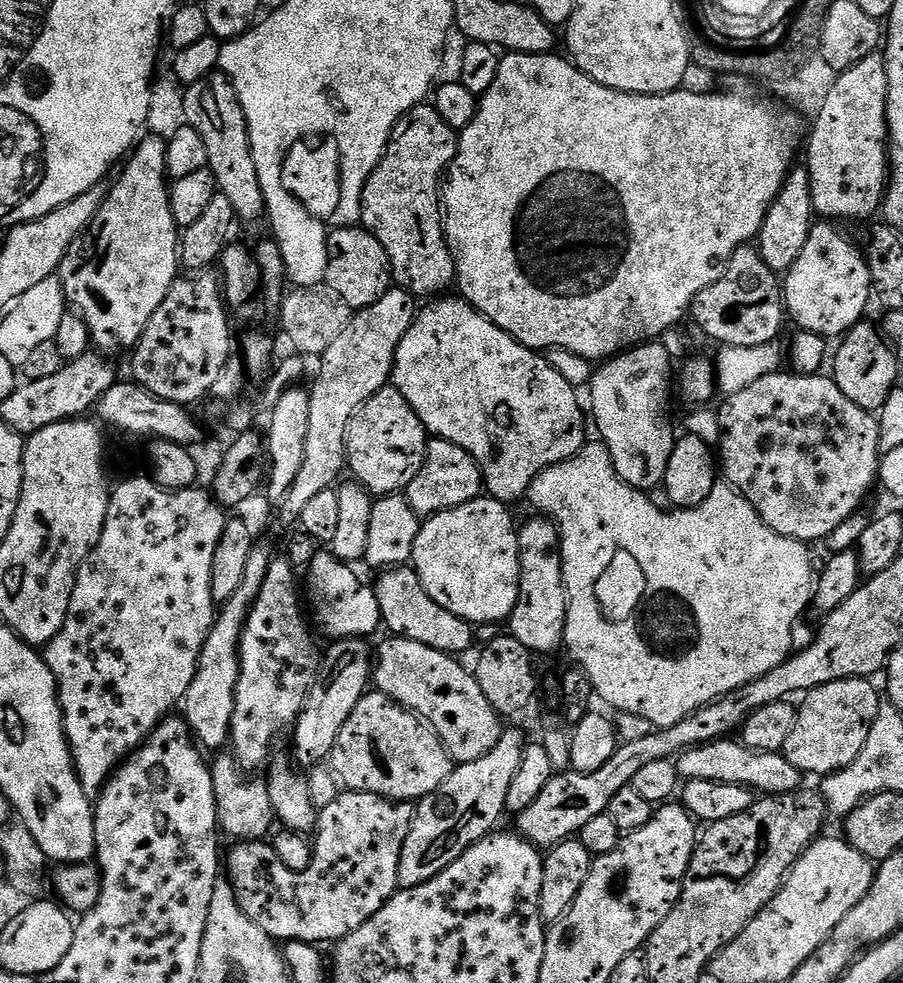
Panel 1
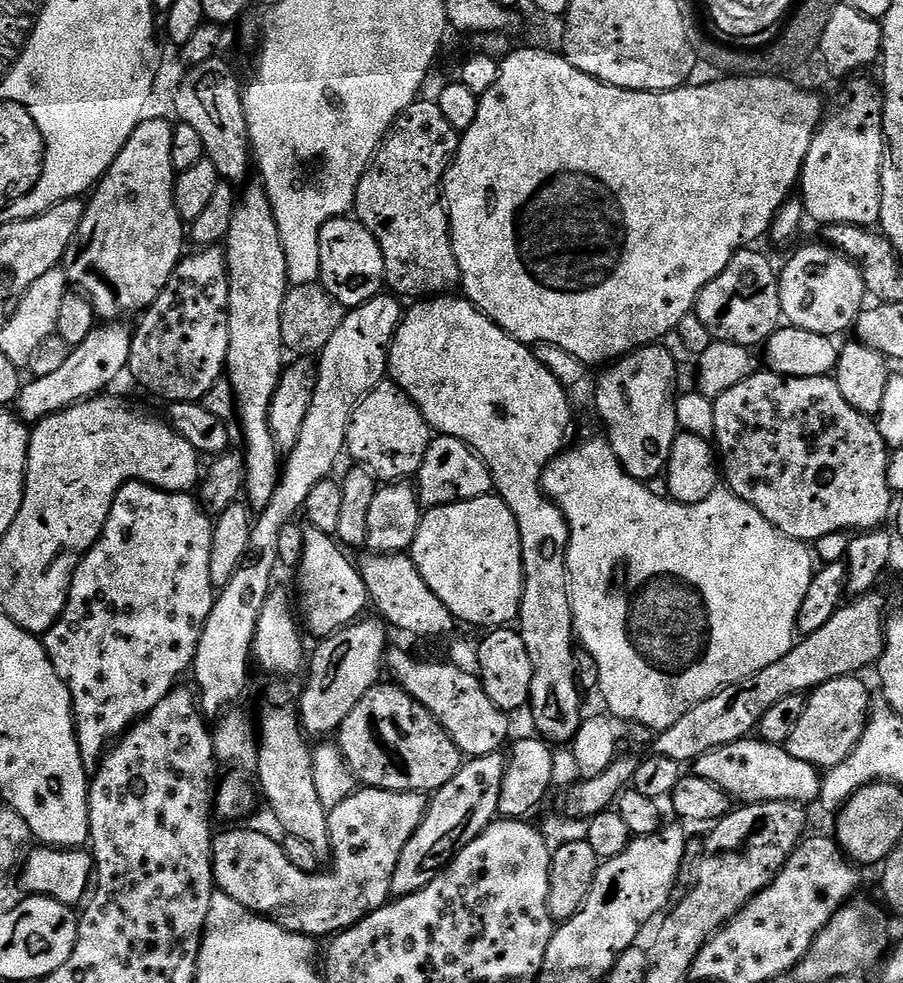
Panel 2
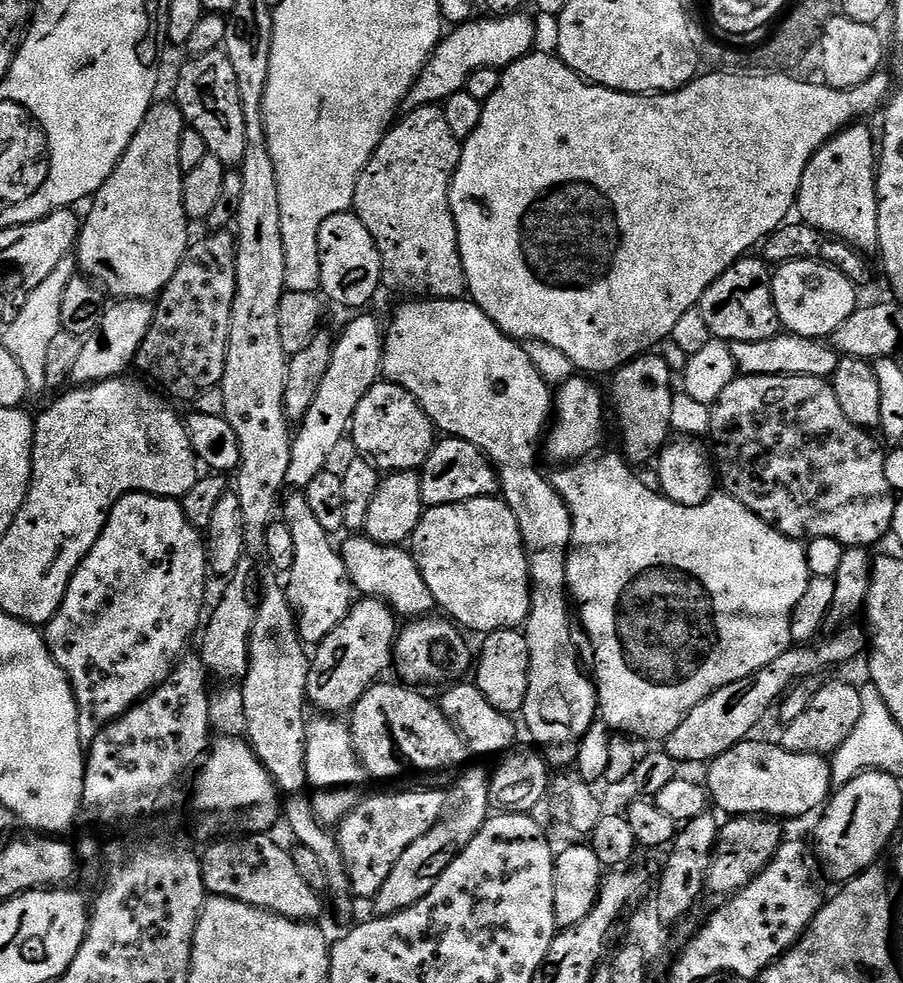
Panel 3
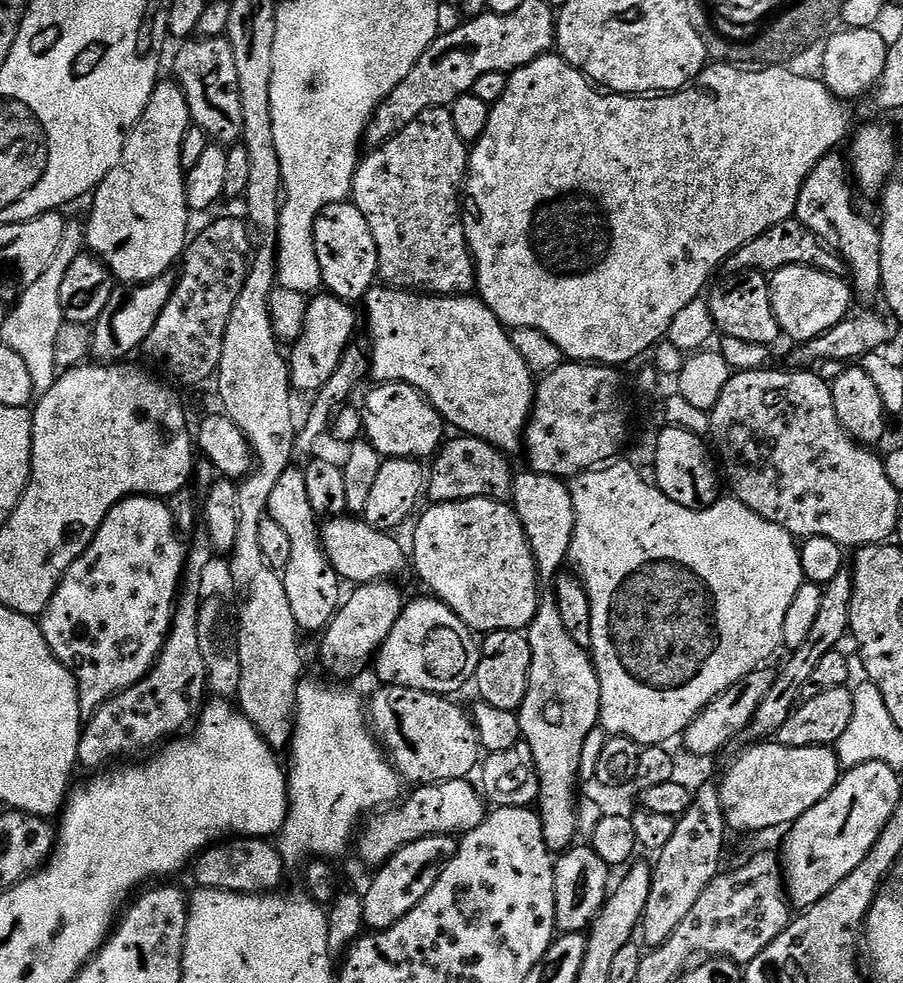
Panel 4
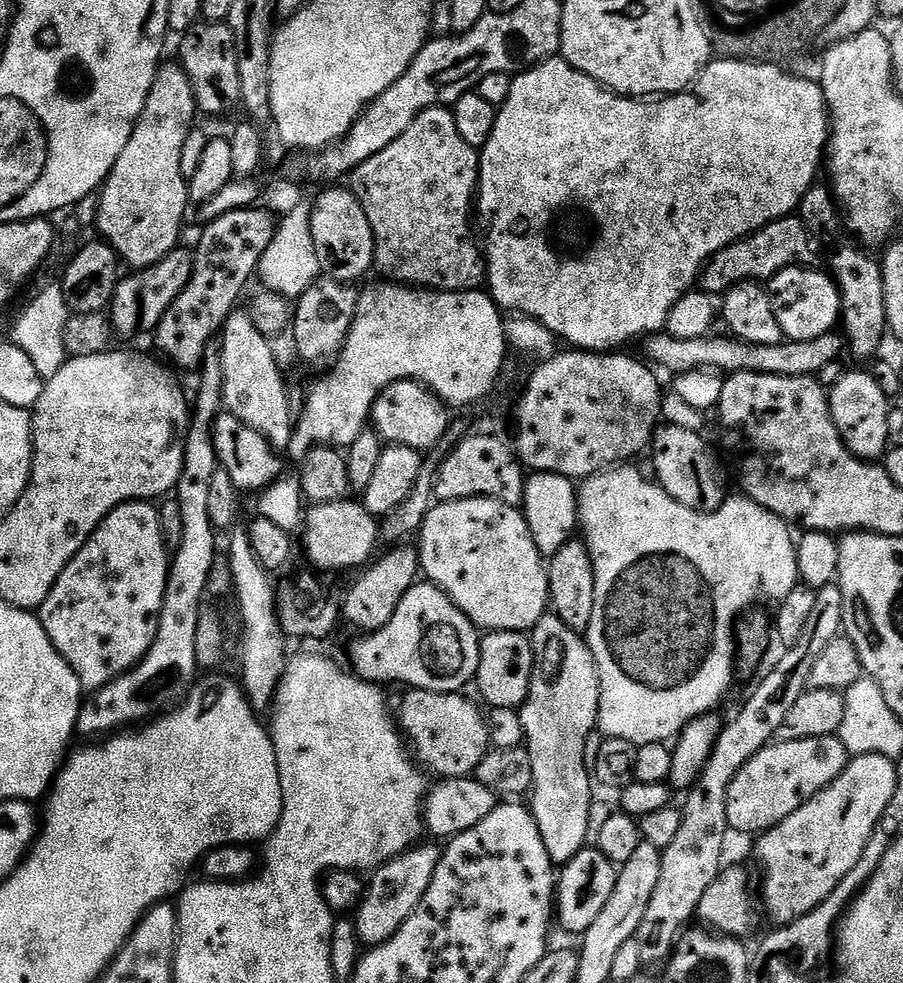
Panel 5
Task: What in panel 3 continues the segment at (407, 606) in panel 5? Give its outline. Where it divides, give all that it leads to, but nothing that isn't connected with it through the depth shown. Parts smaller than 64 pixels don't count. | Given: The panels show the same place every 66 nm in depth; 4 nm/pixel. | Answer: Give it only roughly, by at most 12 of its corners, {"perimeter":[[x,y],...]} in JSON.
{"perimeter":[[447,619],[411,621],[394,662],[410,686],[455,681],[471,665]]}

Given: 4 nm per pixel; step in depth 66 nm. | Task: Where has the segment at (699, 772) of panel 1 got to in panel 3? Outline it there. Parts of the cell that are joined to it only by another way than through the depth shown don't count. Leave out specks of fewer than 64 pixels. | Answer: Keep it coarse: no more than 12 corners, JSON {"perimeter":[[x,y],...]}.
{"perimeter":[[749,738],[707,765],[729,817],[804,816],[833,791],[825,757]]}

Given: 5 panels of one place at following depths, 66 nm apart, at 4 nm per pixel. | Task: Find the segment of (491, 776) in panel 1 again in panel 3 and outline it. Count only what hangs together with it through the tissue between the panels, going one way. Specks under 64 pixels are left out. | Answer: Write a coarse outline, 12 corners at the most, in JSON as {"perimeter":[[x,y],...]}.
{"perimeter":[[489,769],[405,850],[375,894],[376,916],[422,902],[490,819]]}

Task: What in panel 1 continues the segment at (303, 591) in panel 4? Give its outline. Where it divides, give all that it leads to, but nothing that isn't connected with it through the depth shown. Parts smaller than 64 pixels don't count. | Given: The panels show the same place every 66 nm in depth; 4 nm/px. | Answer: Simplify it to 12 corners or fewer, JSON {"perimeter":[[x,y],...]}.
{"perimeter":[[320,550],[306,570],[315,627],[368,638],[383,619],[375,589]]}

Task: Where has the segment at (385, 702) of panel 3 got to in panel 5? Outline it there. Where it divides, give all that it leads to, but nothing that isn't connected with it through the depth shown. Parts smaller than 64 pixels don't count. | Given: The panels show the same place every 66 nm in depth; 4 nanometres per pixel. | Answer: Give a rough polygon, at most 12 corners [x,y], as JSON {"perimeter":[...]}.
{"perimeter":[[463,691],[404,693],[394,719],[436,778],[471,777],[492,748]]}

